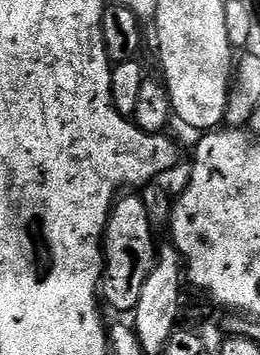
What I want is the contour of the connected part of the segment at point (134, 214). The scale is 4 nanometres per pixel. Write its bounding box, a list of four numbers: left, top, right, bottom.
[100,193,158,313]

